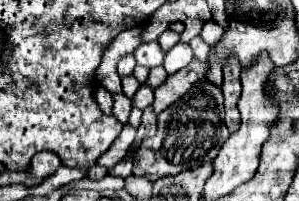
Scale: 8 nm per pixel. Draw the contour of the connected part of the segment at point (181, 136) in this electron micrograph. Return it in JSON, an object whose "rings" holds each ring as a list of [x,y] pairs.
{"rings":[[[208,78],[196,82],[178,102],[168,106],[158,114],[156,136],[144,140],[140,148],[132,154],[134,176],[144,176],[148,180],[158,180],[162,176],[180,174],[182,170],[202,166],[216,158],[218,146],[230,136],[226,124],[222,122],[222,92],[220,86]]]}

